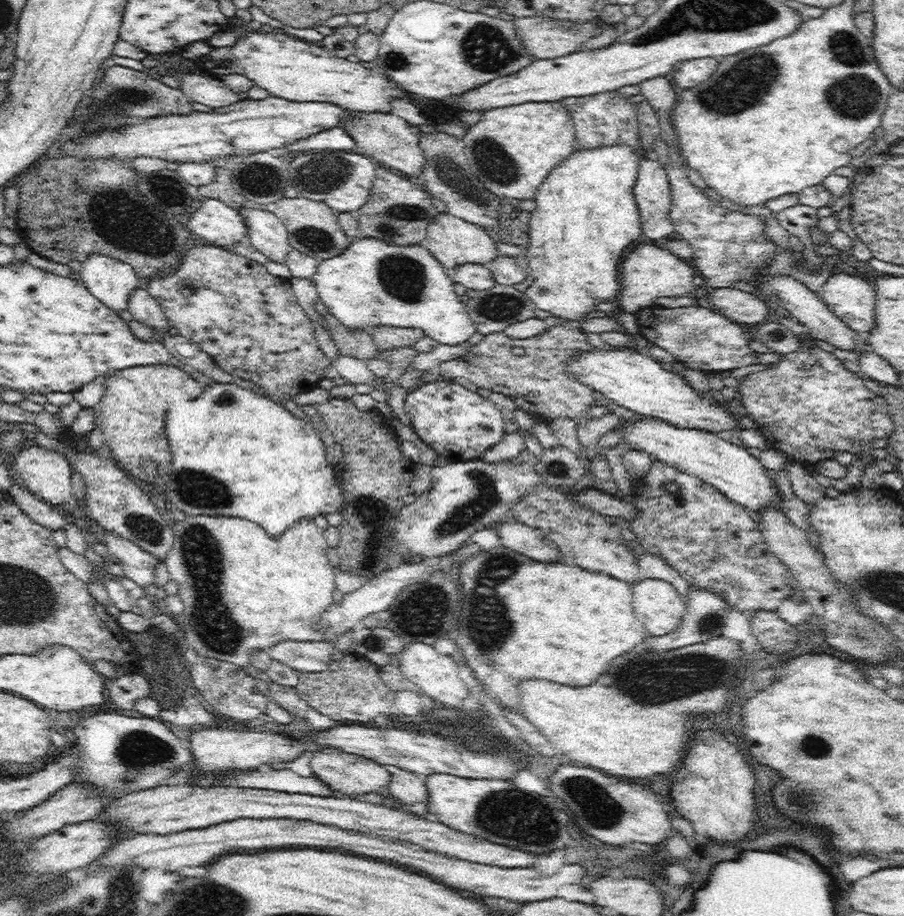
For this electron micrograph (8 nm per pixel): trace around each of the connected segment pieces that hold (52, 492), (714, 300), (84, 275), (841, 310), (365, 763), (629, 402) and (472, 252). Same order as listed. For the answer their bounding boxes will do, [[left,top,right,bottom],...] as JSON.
[[11,446,72,507],[708,287,771,324],[79,253,138,313],[818,274,875,332],[310,750,391,797],[565,347,739,433],[420,212,500,274]]

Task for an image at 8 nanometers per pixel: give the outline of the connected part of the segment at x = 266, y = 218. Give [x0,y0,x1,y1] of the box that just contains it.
[240,208,292,264]

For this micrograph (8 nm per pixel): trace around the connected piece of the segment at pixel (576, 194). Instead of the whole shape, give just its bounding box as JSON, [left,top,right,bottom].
[524,145,642,323]

